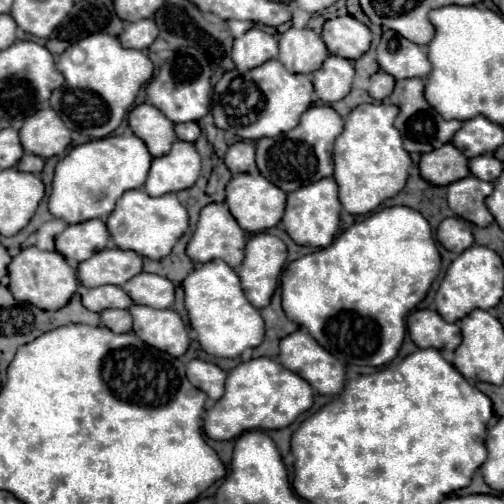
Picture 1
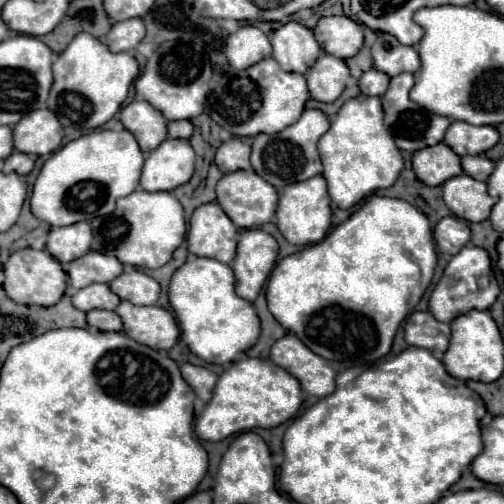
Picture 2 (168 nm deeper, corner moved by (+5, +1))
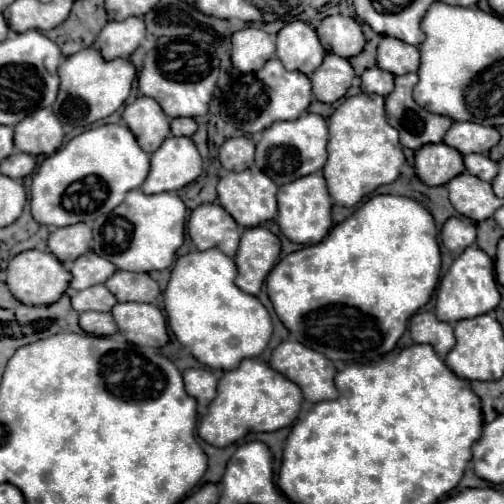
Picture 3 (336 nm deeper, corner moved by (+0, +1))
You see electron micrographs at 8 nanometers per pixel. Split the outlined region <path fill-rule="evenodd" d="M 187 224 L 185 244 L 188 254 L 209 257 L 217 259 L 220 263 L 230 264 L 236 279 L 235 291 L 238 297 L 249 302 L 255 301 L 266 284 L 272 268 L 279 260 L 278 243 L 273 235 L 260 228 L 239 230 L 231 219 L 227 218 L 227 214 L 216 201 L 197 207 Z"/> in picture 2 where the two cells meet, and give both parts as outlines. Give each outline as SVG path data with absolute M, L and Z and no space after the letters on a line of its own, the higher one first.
M216 201L197 207L191 215L185 244L188 254L230 264L235 258L239 228Z
M260 228L239 230L235 258L230 262L238 297L255 301L278 260L278 243L273 235Z

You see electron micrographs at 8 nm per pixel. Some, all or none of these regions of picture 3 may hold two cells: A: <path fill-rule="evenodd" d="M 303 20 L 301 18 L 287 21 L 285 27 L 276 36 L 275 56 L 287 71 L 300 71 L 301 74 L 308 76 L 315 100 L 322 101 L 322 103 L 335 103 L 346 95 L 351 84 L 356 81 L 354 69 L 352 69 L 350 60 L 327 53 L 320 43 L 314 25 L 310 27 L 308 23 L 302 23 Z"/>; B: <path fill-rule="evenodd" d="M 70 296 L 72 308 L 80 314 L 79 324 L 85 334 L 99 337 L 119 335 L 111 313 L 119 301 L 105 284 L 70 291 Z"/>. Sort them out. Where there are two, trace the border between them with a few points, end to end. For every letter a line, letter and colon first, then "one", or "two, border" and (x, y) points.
A: two, border (327, 53), (318, 66), (309, 78)
B: two, border (110, 312), (84, 310), (81, 314)

